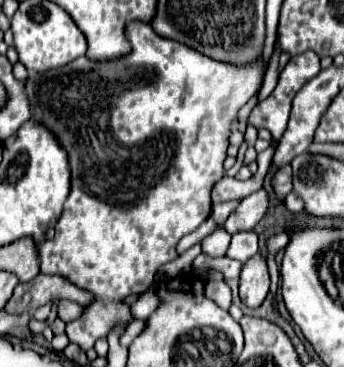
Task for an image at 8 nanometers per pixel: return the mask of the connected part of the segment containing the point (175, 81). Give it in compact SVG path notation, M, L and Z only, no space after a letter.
M129 21L125 25L125 35L131 43L131 51L129 55L123 55L121 59L107 59L107 61L93 61L87 55L83 55L81 59L75 59L73 63L67 63L65 67L53 69L53 71L45 71L41 75L37 73L29 73L29 79L25 83L25 93L29 97L31 103L31 119L39 125L45 125L55 139L59 141L59 145L65 149L67 159L69 159L69 169L71 169L71 191L69 197L63 205L63 213L55 225L55 237L53 241L47 241L43 247L39 247L39 269L41 273L49 273L49 275L61 275L63 279L67 279L69 283L87 289L95 295L95 303L91 307L85 309L83 317L77 321L67 323L67 337L71 343L77 343L83 351L89 351L93 347L93 343L99 337L107 337L109 329L115 323L129 323L131 315L129 315L129 305L123 305L121 299L125 299L127 295L139 295L143 293L149 283L153 281L155 271L177 259L177 251L175 245L181 239L181 235L187 235L191 231L195 231L199 227L201 221L205 221L211 213L211 187L215 185L215 181L219 181L223 177L223 159L225 159L225 151L229 145L229 133L233 127L233 121L237 119L237 111L249 101L249 97L261 89L261 81L263 81L263 71L265 65L263 61L257 61L253 65L243 65L243 67L229 67L227 63L217 63L205 55L201 55L199 51L193 51L191 47L185 47L183 43L177 41L169 41L165 37L159 37L149 23L143 21Z

